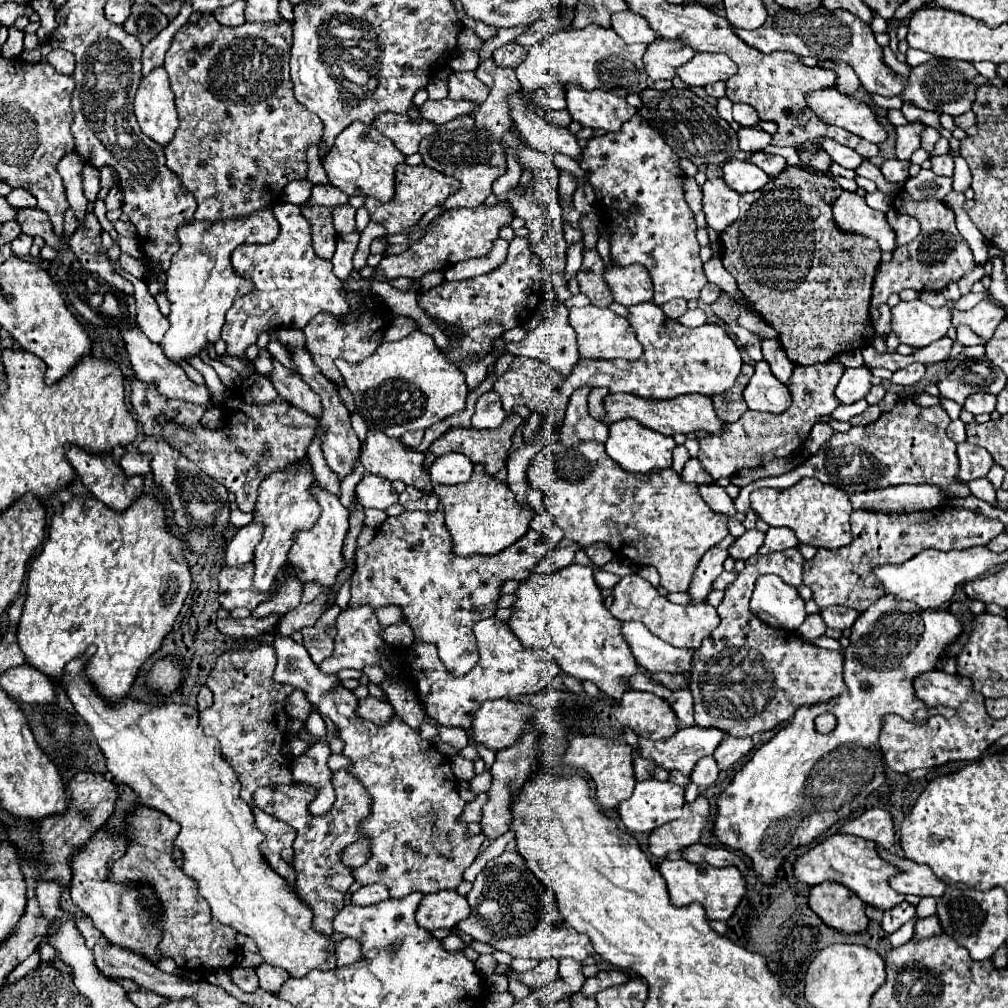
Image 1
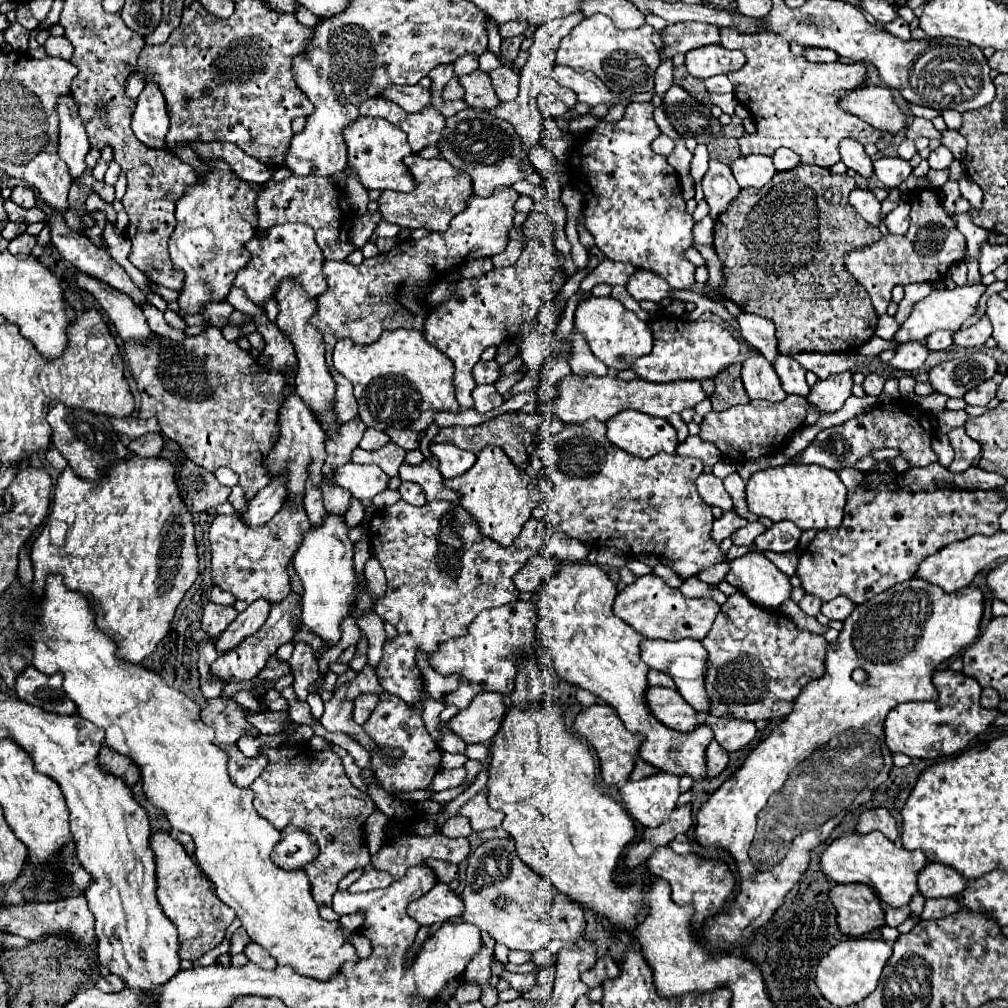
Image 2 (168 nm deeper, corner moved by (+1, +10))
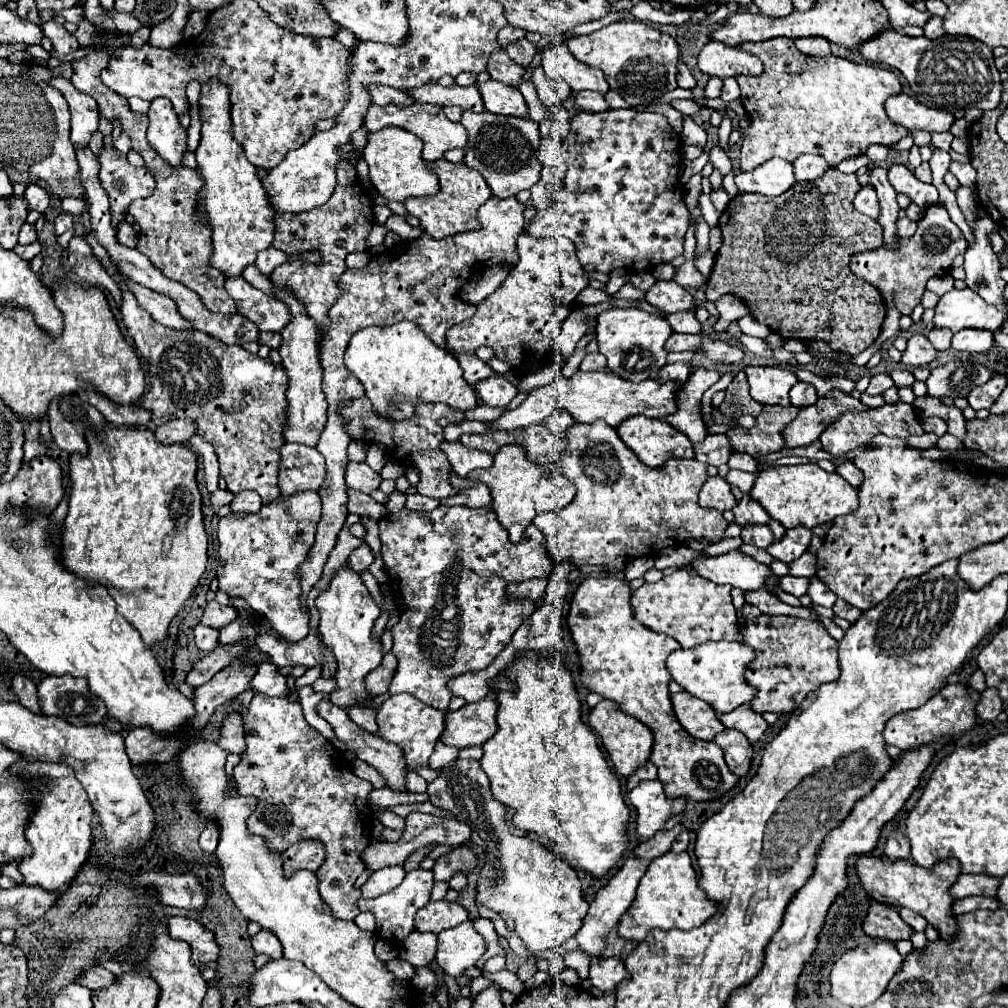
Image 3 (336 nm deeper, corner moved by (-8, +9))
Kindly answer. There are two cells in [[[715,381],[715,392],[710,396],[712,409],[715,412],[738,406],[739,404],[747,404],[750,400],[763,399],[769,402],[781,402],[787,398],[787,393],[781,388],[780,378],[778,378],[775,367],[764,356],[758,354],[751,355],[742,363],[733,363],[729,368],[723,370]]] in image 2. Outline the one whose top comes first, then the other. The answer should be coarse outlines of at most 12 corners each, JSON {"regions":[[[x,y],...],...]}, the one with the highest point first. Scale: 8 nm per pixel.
{"regions":[[[751,355],[741,365],[750,400],[781,402],[775,367],[764,356]],[[736,362],[714,379],[713,411],[750,402]]]}

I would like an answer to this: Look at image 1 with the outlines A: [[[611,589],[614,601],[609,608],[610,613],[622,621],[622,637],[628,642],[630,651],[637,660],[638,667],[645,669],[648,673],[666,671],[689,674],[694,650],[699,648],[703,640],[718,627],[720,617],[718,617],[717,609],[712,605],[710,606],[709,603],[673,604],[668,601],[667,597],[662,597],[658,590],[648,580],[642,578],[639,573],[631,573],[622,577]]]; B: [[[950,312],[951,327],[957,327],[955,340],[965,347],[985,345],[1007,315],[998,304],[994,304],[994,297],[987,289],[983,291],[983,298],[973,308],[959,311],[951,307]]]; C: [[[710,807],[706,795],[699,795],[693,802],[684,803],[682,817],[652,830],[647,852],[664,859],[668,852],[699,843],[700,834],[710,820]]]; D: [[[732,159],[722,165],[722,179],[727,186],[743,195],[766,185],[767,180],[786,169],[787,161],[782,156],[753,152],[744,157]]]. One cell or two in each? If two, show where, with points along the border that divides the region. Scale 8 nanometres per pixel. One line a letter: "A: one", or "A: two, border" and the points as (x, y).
A: two, border (622, 622), (627, 619), (637, 620), (668, 643), (693, 650)
B: two, border (956, 326), (961, 324), (969, 325), (987, 340)
C: one
D: two, border (747, 157), (767, 175), (771, 176)

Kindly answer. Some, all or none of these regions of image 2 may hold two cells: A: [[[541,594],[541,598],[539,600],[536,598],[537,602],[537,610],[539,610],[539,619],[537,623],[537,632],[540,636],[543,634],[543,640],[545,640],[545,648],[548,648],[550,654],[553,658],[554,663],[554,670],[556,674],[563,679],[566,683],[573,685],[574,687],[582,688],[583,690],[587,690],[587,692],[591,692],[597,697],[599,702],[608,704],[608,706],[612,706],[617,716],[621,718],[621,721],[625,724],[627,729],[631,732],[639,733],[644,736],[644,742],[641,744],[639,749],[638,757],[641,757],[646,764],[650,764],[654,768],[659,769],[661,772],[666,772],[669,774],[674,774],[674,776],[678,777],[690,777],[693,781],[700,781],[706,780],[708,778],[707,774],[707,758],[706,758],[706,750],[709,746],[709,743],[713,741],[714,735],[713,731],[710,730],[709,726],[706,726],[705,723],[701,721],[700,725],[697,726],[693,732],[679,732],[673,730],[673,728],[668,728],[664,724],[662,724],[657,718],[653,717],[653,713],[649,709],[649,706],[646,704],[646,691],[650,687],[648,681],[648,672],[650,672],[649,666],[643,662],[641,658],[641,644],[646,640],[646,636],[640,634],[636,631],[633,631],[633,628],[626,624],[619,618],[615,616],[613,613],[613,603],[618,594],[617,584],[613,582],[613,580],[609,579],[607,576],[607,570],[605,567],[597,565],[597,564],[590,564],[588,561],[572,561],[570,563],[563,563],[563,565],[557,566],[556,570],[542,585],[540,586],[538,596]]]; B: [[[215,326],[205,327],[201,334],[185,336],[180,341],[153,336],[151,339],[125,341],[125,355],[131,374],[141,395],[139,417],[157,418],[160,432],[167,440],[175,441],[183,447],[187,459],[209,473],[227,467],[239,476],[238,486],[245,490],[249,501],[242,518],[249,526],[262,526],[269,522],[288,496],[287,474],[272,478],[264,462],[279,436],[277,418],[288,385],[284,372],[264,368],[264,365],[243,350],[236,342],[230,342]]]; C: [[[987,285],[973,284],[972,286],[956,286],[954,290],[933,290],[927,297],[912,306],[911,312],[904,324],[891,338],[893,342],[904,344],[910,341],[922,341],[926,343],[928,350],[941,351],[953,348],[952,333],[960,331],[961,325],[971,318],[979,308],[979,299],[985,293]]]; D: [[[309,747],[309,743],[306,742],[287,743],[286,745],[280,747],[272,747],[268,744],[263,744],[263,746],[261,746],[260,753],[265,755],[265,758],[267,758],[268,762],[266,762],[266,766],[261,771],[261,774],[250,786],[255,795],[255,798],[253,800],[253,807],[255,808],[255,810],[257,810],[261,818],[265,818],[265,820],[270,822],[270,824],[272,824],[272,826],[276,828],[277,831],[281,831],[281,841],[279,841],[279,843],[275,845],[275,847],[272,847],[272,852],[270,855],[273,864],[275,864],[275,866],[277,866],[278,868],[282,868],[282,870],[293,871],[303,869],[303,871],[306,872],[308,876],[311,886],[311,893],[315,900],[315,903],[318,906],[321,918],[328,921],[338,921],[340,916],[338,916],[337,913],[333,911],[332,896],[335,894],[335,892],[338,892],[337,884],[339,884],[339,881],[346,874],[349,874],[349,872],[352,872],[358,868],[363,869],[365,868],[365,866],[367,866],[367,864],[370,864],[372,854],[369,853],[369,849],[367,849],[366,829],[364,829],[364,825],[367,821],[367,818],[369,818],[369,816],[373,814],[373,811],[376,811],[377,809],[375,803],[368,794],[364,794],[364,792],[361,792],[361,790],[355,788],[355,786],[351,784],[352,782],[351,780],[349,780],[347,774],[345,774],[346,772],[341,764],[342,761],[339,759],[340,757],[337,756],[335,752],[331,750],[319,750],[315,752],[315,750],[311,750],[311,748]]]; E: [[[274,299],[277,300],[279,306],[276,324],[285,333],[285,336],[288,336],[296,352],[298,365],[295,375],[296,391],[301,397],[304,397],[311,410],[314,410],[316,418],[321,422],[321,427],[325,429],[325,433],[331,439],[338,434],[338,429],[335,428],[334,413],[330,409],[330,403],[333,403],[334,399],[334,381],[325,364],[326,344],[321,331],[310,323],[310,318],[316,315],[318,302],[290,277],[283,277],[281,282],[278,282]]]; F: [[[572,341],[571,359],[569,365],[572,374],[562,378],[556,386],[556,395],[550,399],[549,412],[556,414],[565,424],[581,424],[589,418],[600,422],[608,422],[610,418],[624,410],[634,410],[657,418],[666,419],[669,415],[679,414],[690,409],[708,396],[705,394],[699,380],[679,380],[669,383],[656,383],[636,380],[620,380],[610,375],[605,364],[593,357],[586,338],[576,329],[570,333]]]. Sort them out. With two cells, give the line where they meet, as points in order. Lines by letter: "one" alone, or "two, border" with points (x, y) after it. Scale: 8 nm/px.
A: one
B: two, border (272, 478), (260, 490), (250, 501)
C: two, border (952, 332), (949, 329), (937, 329), (925, 341)
D: two, border (281, 831), (287, 825), (296, 826), (316, 840), (316, 856), (301, 868)
E: one
F: two, border (572, 373), (581, 375), (588, 372), (596, 375), (608, 374)

